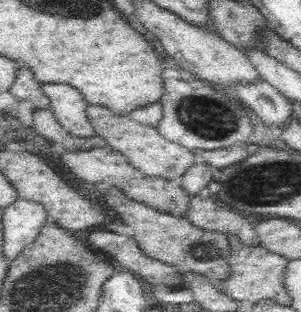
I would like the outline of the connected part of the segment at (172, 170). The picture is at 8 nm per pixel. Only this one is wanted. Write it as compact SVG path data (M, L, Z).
M89 104L87 116L89 116L97 136L105 138L113 149L129 156L131 164L135 164L135 167L145 175L163 176L170 180L177 179L177 177L183 177L187 173L187 169L199 160L193 150L163 137L157 126L139 123L127 116L115 115L108 107L101 105Z

